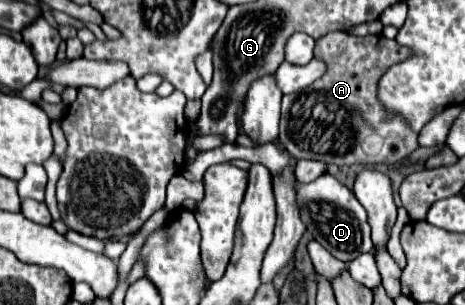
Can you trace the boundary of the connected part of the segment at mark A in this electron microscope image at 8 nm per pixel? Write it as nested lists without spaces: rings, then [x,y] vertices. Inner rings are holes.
[[[344,31],[326,33],[316,41],[314,57],[326,63],[326,73],[316,79],[308,91],[292,93],[282,97],[282,119],[280,119],[280,143],[296,157],[296,159],[316,159],[324,161],[326,165],[354,165],[354,163],[398,163],[404,157],[408,157],[414,149],[418,149],[416,133],[404,123],[400,115],[388,113],[376,97],[378,79],[388,71],[390,65],[396,65],[410,57],[410,51],[402,45],[398,45],[394,39],[388,39],[384,35],[366,35],[366,37],[354,37]],[[300,99],[300,115],[294,113],[294,105]]]

